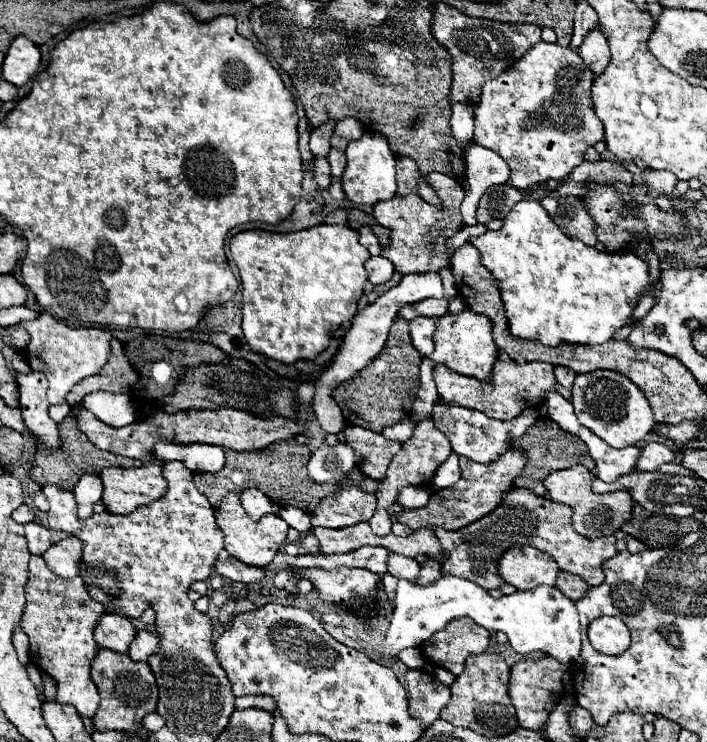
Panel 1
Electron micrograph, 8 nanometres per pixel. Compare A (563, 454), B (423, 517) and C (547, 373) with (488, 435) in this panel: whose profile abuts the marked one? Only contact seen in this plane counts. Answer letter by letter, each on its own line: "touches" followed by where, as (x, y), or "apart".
A: touches (525, 432)
B: touches (483, 462)
C: touches (483, 412)

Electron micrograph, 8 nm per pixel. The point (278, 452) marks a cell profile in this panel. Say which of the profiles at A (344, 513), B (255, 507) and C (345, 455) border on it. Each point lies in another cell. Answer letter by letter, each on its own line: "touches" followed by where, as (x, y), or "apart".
A: touches (326, 497)
B: touches (261, 491)
C: touches (310, 477)

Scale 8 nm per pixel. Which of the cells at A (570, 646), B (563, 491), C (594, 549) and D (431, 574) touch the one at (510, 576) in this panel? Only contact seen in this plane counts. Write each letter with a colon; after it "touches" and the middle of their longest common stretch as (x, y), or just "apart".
A: touches (536, 587)
B: apart
C: touches (525, 545)
D: apart

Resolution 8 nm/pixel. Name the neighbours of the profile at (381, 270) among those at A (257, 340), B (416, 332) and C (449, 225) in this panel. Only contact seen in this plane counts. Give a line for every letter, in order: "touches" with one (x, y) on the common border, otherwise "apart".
A: touches (365, 268)
B: apart
C: touches (390, 260)

